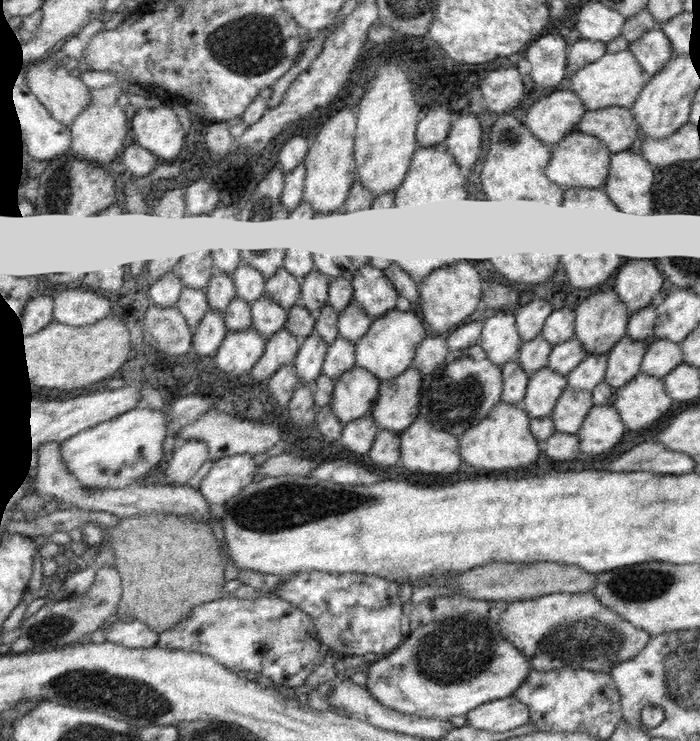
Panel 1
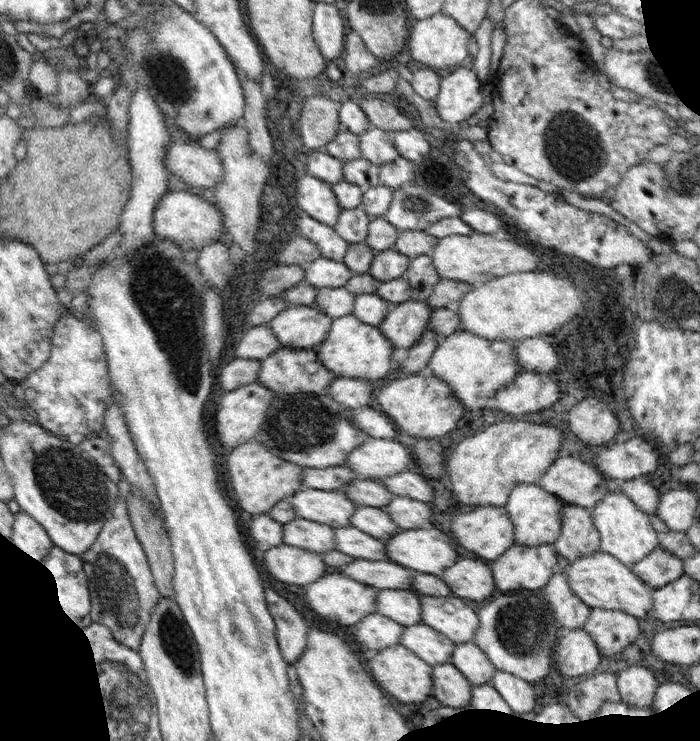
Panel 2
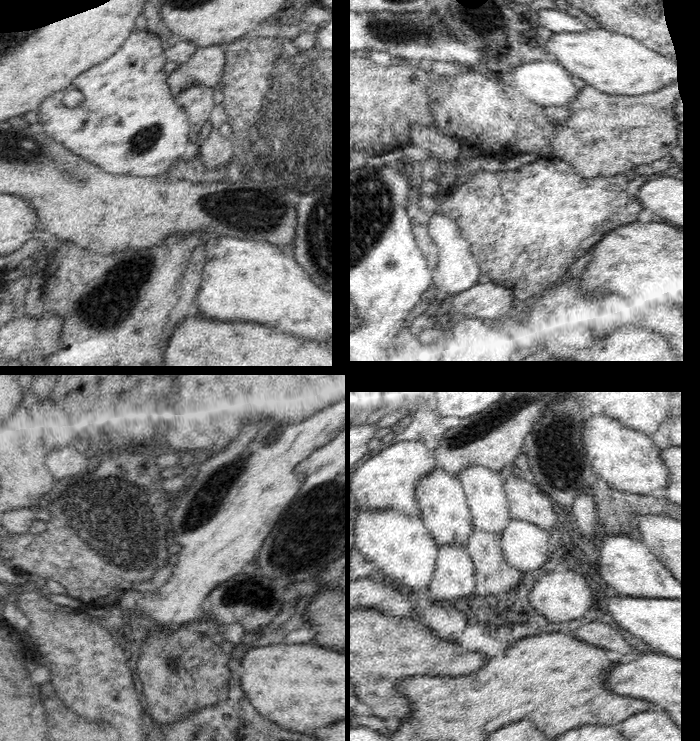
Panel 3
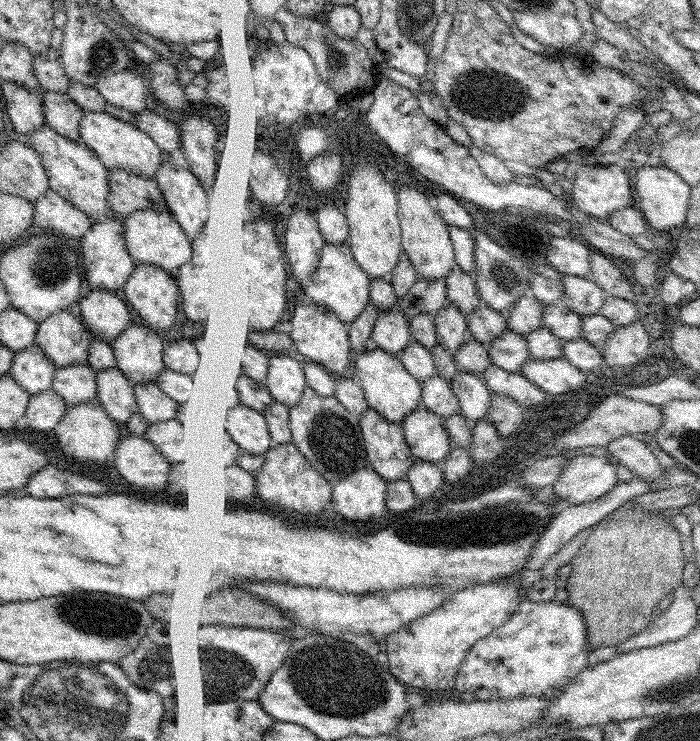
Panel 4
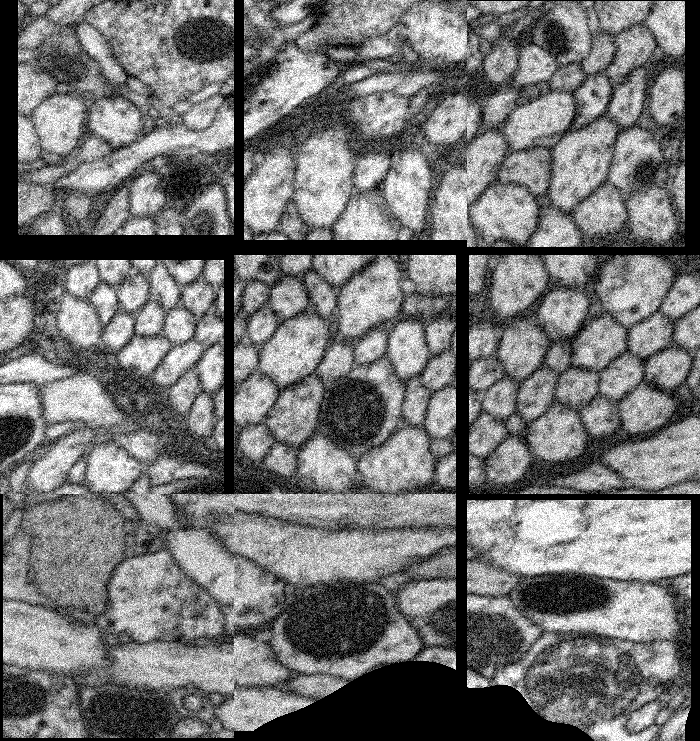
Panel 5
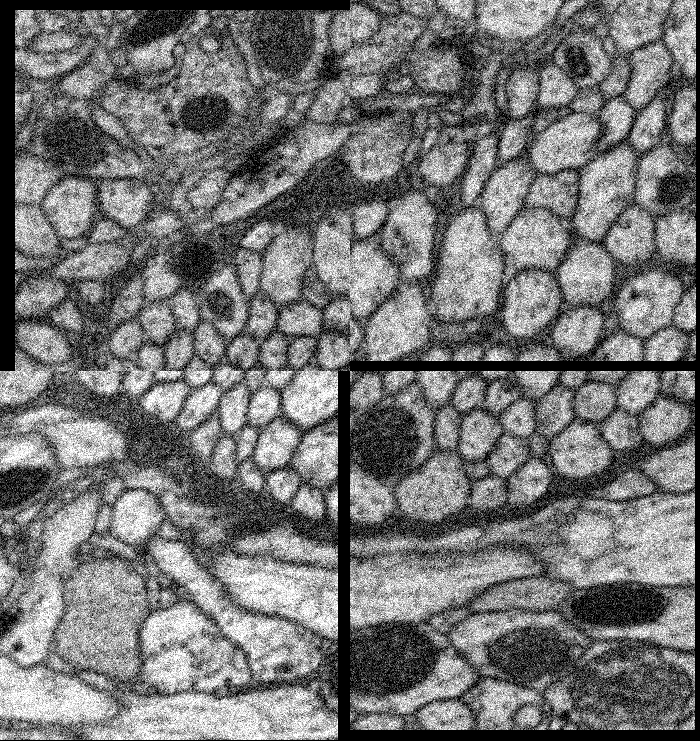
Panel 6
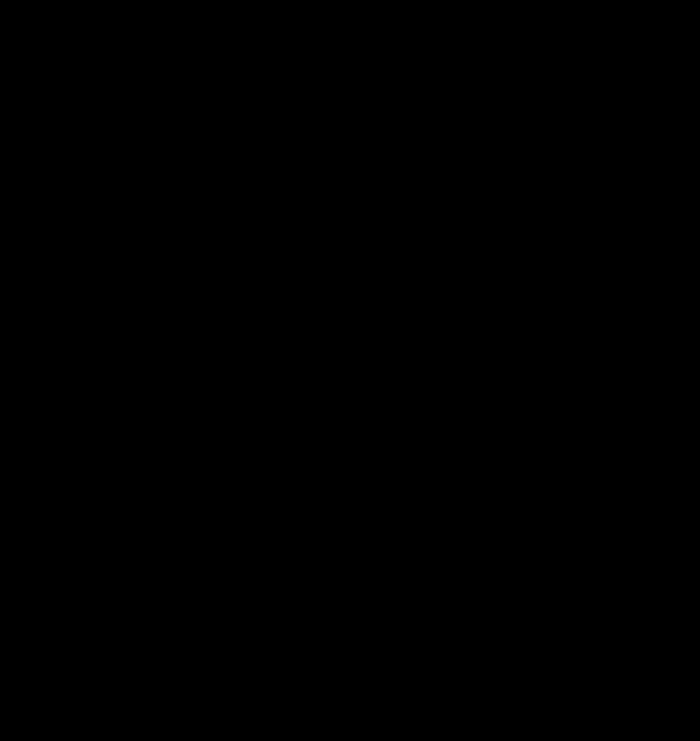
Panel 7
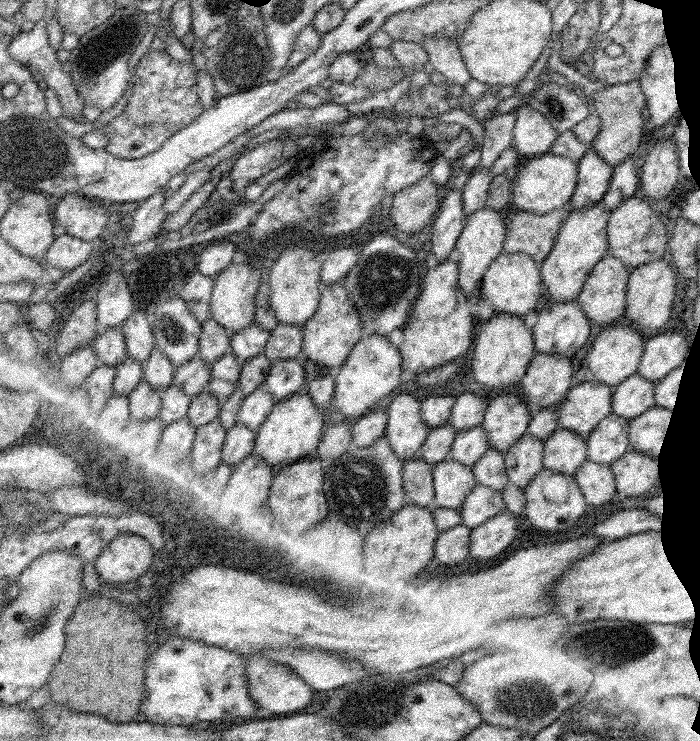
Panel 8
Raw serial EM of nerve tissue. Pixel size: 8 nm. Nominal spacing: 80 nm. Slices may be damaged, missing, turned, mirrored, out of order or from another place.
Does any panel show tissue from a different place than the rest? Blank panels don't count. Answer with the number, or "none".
3

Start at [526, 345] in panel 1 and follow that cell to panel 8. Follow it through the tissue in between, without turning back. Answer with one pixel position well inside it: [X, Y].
[436, 447]

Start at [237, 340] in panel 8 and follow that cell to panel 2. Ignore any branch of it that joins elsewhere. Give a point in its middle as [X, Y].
[421, 274]

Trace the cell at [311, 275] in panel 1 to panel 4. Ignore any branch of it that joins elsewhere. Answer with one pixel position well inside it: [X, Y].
[451, 323]

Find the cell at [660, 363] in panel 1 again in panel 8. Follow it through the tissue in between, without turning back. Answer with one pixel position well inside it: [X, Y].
[564, 451]

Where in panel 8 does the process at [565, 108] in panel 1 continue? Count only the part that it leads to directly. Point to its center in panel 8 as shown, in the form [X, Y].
[484, 234]

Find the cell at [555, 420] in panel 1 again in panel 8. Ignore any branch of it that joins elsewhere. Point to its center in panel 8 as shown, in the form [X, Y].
[481, 502]

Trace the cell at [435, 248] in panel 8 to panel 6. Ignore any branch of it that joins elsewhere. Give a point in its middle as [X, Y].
[483, 162]

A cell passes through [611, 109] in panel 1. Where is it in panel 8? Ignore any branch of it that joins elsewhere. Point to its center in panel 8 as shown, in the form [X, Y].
[535, 234]

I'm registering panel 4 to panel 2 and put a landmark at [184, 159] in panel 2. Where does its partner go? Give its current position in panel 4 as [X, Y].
[637, 456]

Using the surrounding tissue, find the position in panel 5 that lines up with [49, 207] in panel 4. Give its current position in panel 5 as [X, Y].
[610, 193]

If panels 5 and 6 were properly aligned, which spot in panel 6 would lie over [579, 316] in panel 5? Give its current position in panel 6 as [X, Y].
[595, 328]

